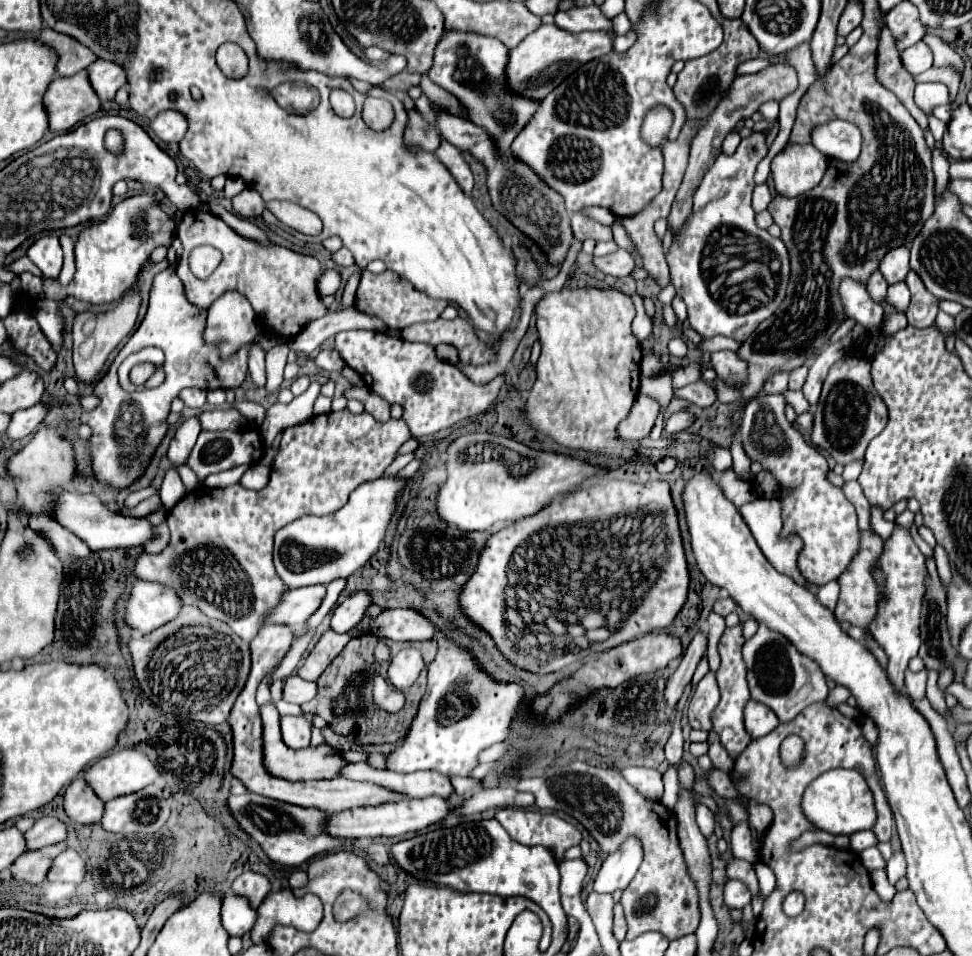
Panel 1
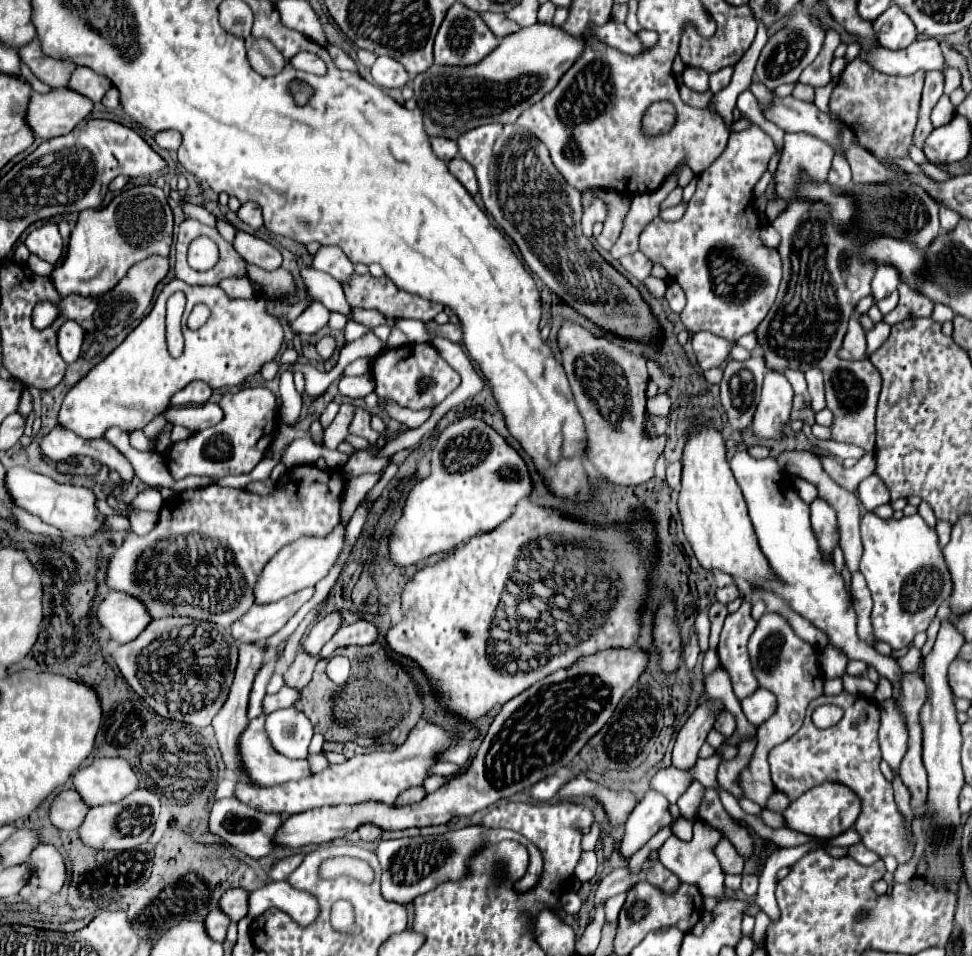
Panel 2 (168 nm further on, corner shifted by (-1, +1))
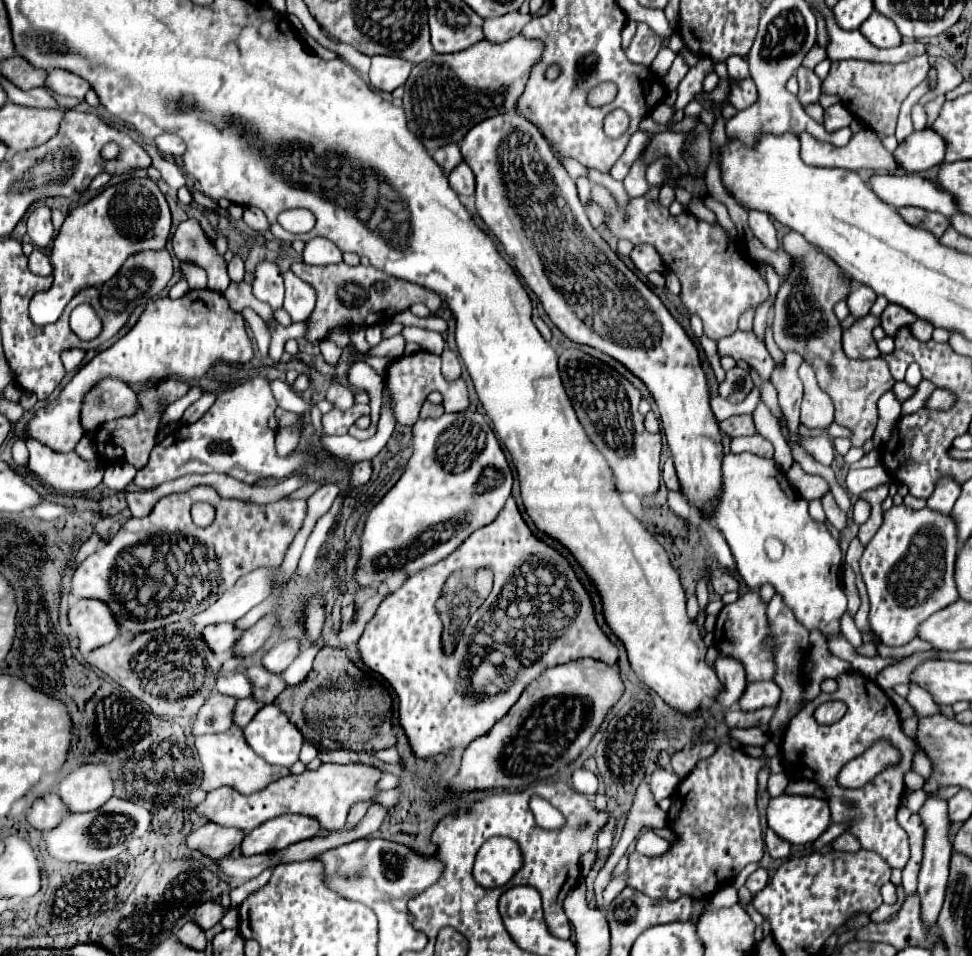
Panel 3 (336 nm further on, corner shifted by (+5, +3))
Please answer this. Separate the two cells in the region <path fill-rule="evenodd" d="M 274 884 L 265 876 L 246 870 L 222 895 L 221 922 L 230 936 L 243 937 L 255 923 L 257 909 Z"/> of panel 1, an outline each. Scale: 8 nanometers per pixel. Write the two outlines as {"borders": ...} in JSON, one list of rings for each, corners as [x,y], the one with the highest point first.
{"borders":[[[[246,870],[233,881],[230,891],[239,897],[245,897],[252,909],[257,910],[267,893],[272,892],[274,884],[265,876]]],[[[227,891],[222,895],[221,922],[230,936],[243,937],[250,933],[255,923],[257,910],[252,909],[245,897]]]]}

